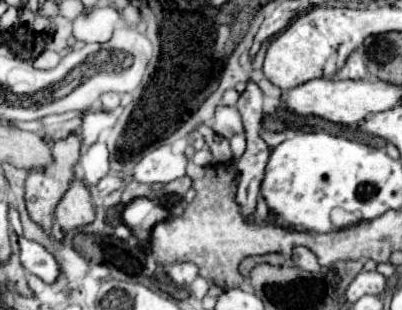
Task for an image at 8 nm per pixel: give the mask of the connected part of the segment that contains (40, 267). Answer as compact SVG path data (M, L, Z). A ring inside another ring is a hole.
M28 239L20 241L20 261L26 271L38 275L46 283L52 283L60 273L56 259L42 245Z

